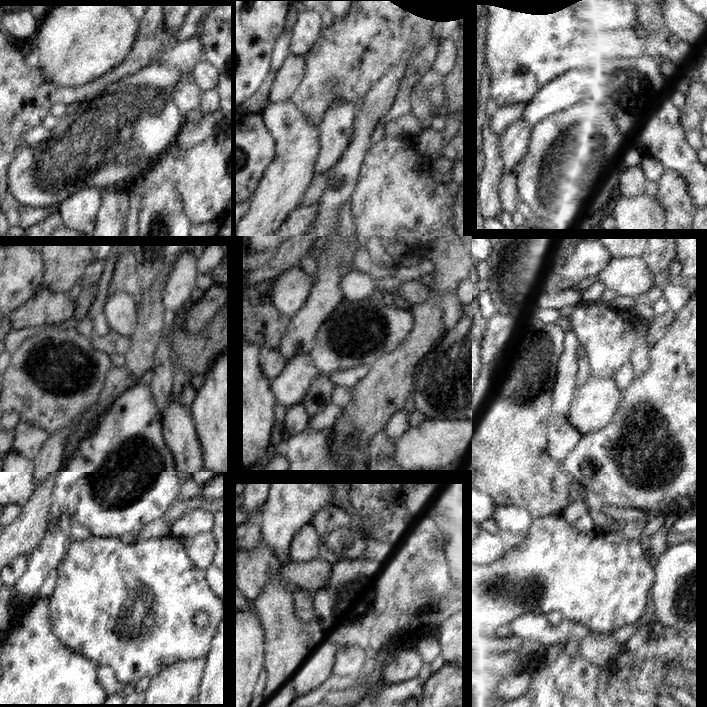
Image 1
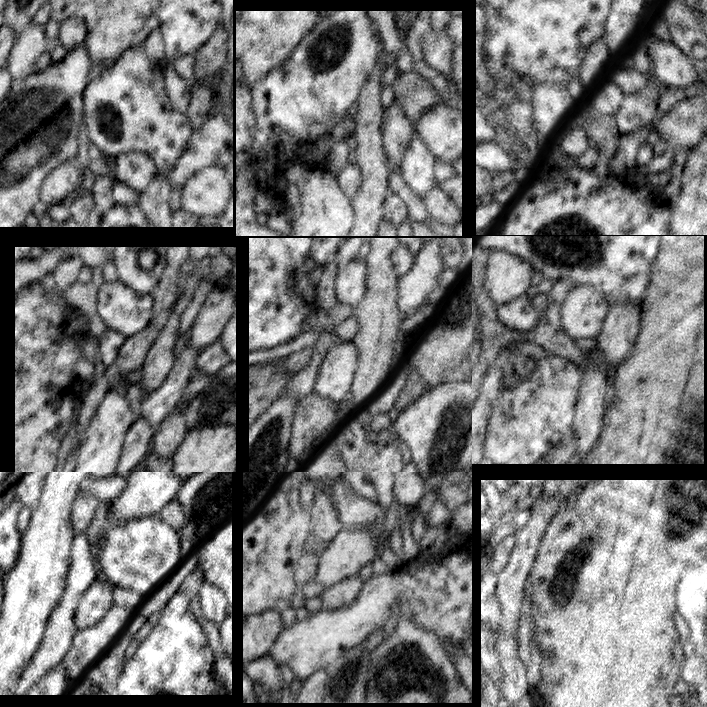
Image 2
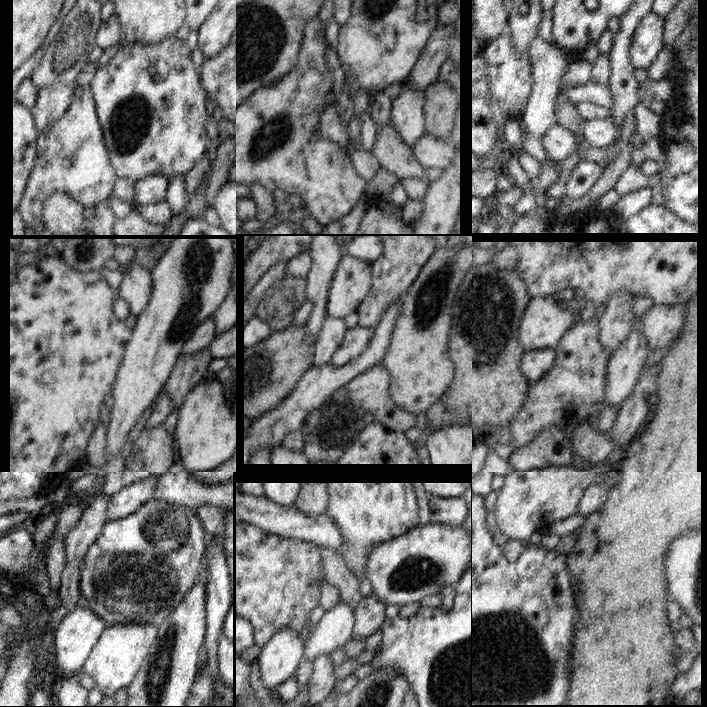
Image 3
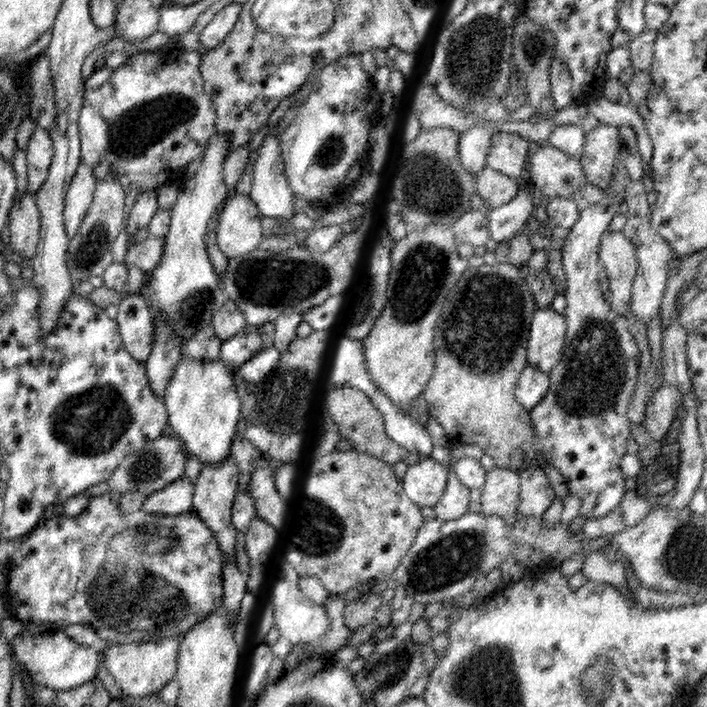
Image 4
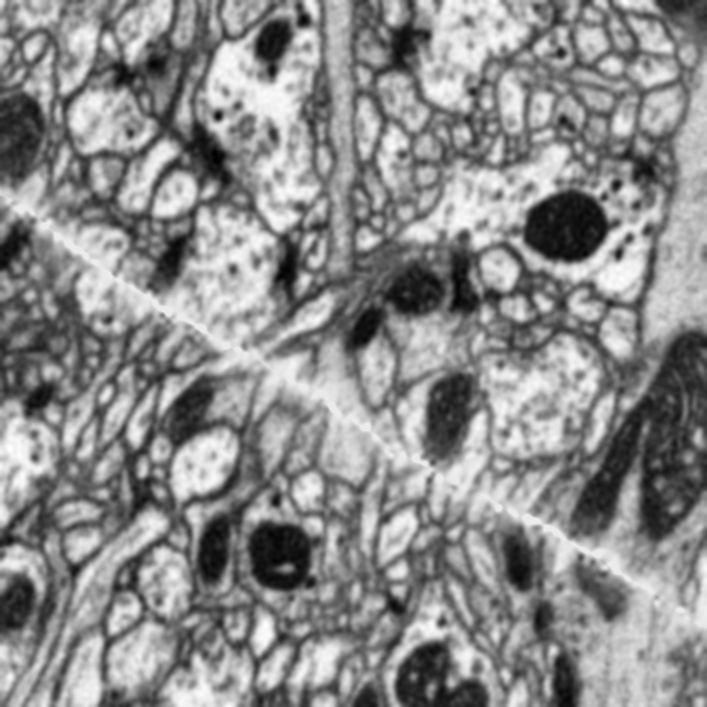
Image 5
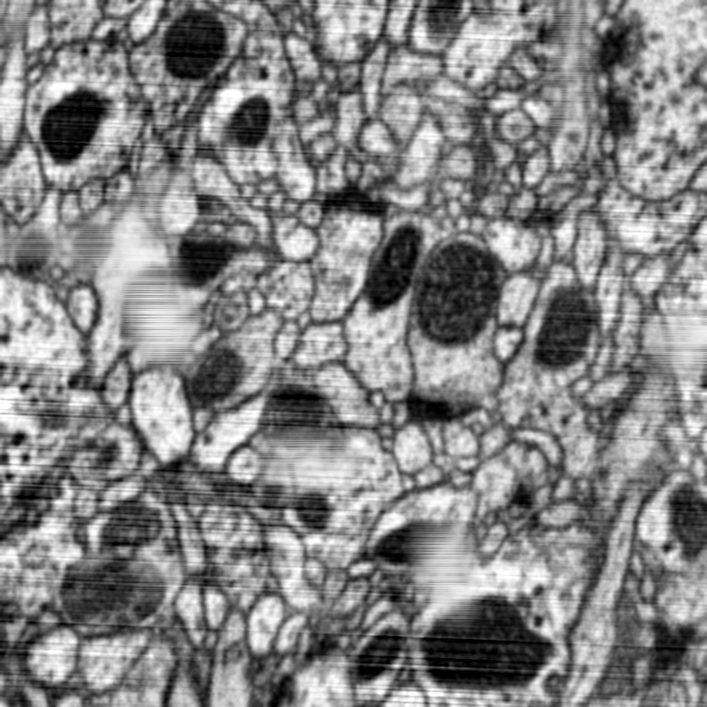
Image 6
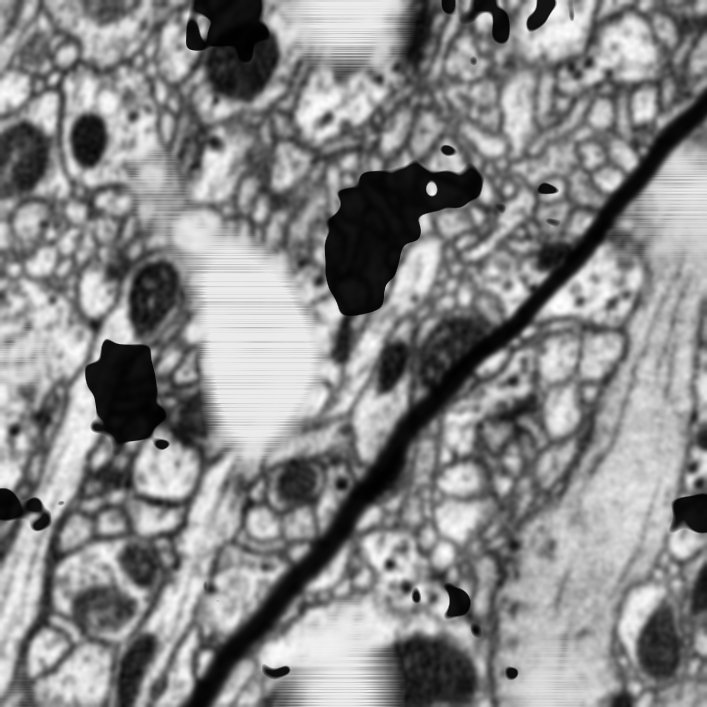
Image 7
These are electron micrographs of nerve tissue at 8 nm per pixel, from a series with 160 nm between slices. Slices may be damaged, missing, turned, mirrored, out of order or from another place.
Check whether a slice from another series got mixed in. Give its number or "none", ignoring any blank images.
none

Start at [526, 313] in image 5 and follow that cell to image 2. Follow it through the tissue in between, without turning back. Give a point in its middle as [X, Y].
[521, 315]

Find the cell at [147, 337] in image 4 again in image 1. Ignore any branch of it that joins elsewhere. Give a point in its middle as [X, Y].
[180, 434]

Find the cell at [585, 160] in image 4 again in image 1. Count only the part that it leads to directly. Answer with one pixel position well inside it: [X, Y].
[673, 196]

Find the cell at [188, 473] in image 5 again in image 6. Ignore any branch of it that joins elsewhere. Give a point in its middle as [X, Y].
[161, 412]

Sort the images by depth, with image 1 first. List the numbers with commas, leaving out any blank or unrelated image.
1, 4, 6, 3, 7, 2, 5

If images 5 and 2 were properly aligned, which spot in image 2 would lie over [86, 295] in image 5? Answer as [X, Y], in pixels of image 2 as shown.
[109, 295]

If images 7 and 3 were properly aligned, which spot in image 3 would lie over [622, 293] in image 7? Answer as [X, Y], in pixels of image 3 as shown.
[670, 277]

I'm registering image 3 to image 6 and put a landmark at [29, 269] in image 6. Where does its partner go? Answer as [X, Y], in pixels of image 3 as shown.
[82, 264]

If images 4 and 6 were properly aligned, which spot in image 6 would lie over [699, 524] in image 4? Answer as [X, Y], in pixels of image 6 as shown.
[682, 473]

